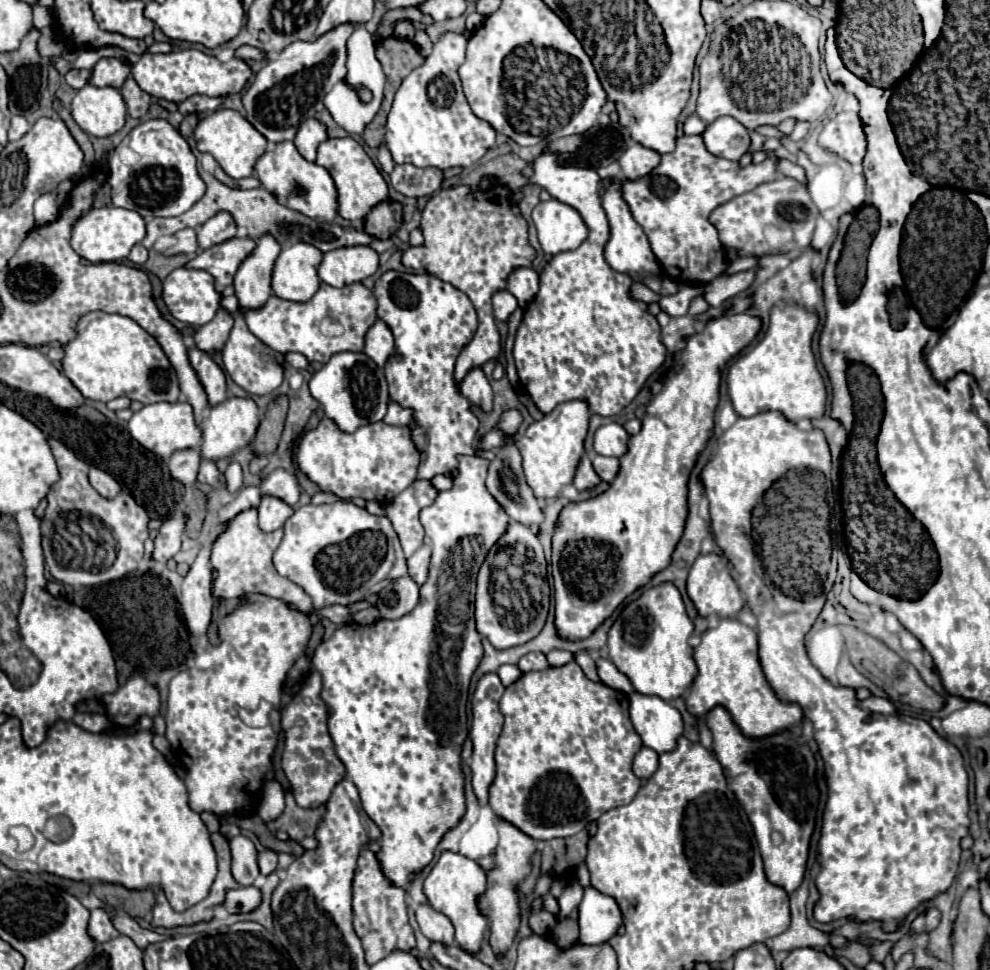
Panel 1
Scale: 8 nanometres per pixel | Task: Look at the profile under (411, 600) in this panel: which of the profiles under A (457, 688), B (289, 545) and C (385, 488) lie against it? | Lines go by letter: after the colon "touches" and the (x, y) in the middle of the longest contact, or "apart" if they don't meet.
A: touches (406, 613)
B: touches (389, 582)
C: apart

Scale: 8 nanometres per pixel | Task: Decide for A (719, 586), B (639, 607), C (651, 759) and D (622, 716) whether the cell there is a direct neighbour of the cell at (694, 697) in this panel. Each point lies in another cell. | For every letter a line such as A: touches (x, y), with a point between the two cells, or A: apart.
A: touches (727, 618)
B: touches (697, 672)
C: apart
D: apart

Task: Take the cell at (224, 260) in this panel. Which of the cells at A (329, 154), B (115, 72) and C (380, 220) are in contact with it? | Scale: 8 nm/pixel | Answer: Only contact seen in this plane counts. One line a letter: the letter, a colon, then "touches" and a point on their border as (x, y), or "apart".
A: apart
B: apart
C: apart

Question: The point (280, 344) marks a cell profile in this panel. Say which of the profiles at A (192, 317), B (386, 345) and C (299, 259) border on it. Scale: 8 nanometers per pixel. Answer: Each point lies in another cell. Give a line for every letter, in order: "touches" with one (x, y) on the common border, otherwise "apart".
A: apart
B: touches (365, 333)
C: touches (298, 301)

